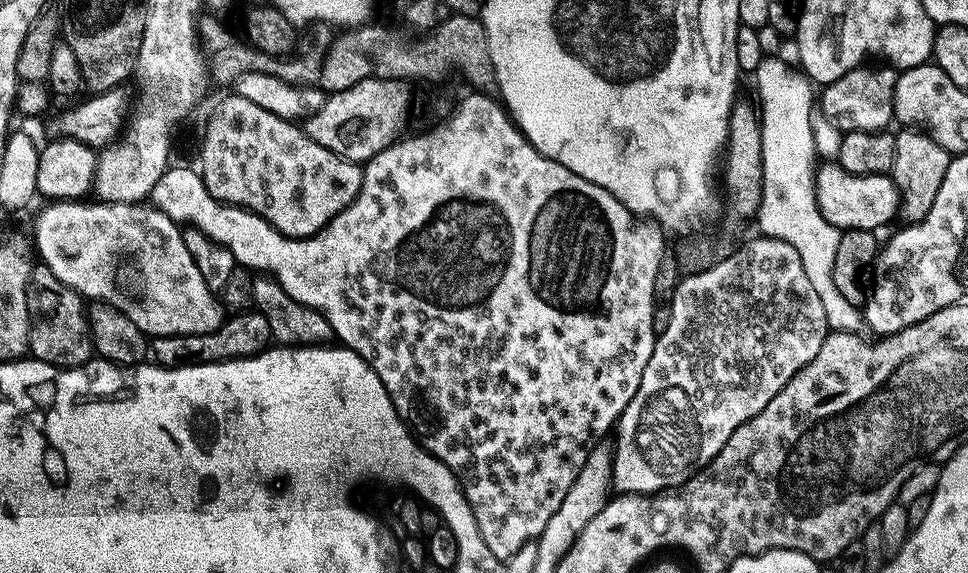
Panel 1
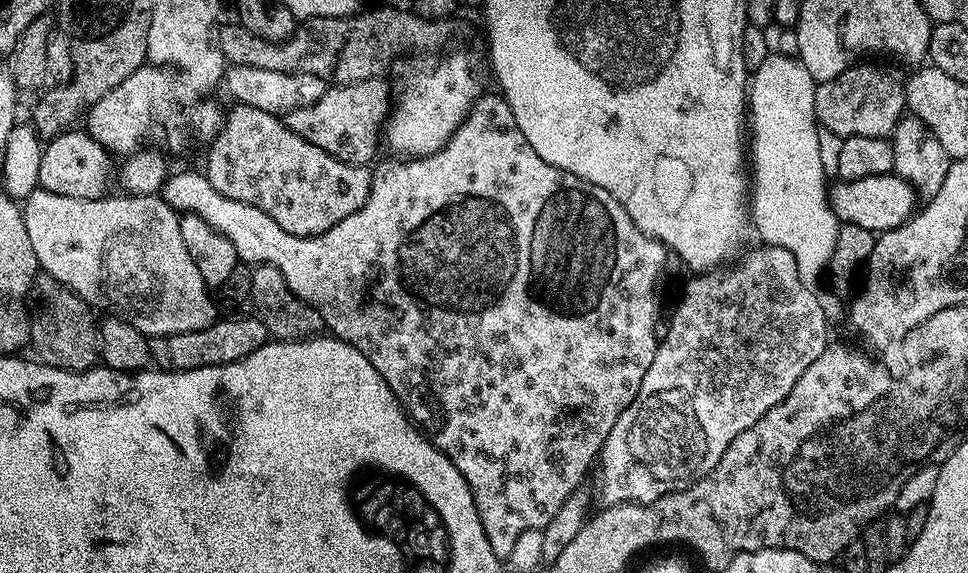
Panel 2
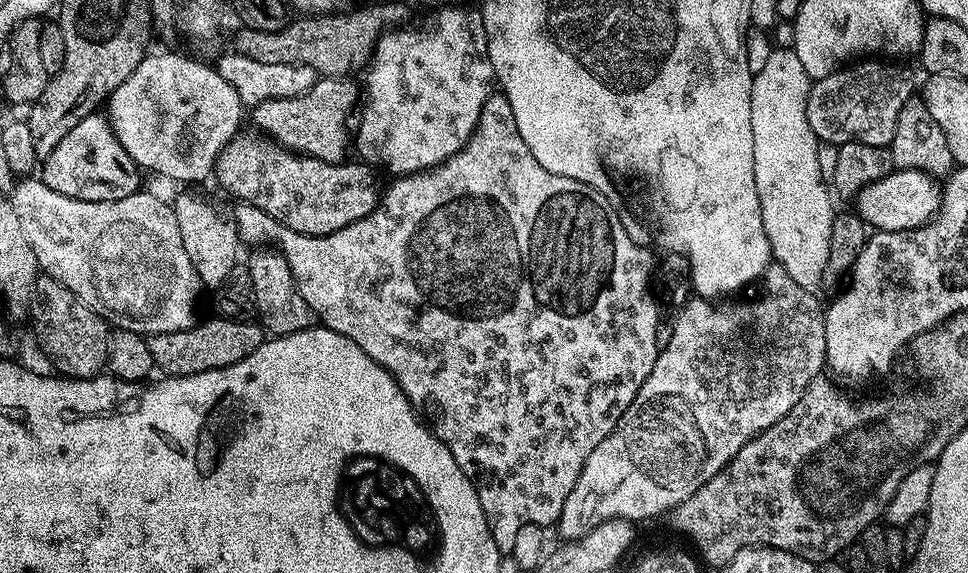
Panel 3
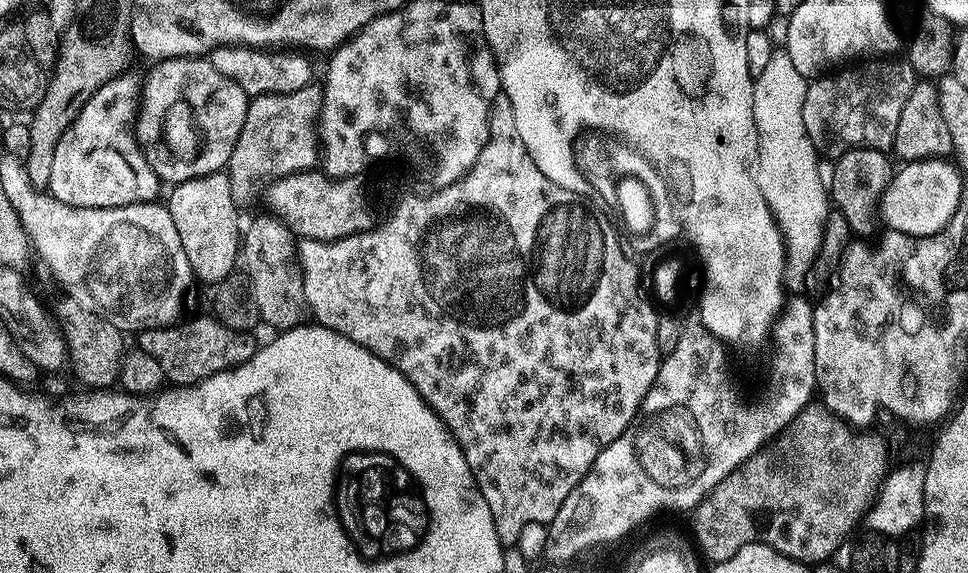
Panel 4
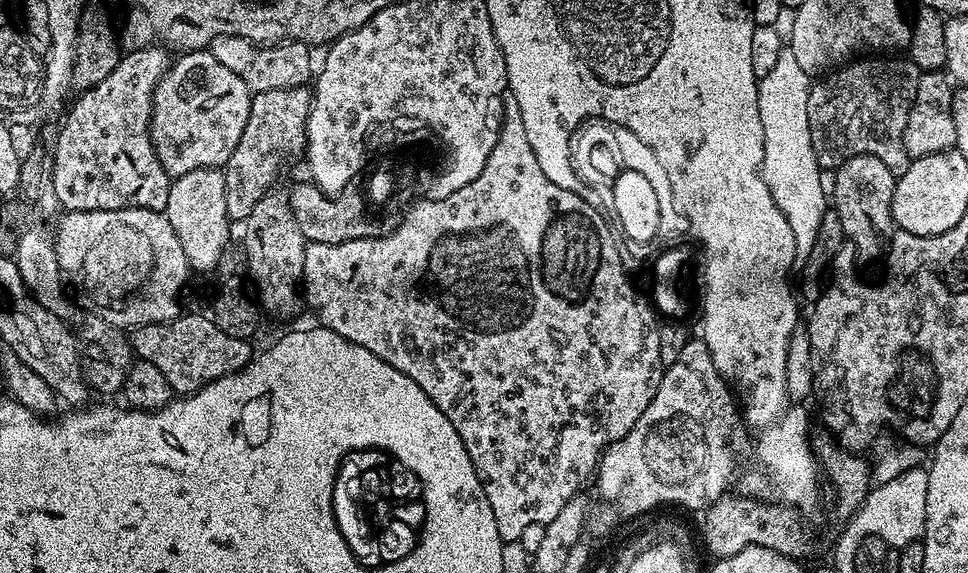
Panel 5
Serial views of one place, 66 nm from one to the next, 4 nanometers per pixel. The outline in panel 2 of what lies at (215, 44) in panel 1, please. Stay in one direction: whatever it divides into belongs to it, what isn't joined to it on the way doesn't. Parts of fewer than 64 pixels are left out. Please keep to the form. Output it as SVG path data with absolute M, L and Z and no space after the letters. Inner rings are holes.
M354 14L346 16L313 16L307 21L308 28L297 27L296 31L283 40L281 44L266 42L250 34L250 30L233 26L233 28L219 29L218 47L224 53L225 61L232 66L254 66L258 70L280 70L282 74L314 74L321 78L333 75L336 59L343 46L357 37L354 28Z

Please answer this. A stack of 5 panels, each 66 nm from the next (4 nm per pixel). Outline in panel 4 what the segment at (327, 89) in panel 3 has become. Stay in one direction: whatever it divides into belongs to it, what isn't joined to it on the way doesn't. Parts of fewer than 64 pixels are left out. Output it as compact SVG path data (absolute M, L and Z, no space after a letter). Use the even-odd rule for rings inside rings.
M313 82L294 94L266 94L249 99L242 134L228 159L228 181L237 202L252 200L256 187L279 176L315 169L318 164L318 121L322 88Z

